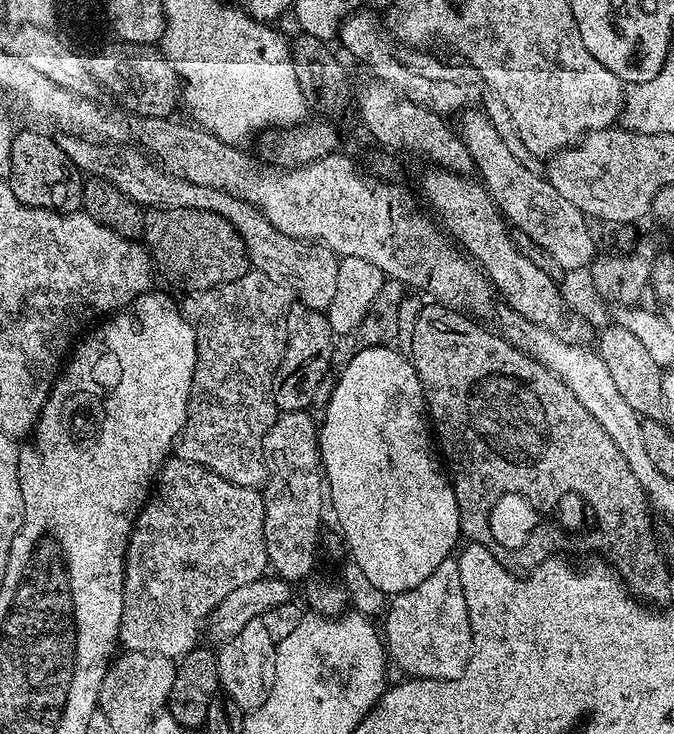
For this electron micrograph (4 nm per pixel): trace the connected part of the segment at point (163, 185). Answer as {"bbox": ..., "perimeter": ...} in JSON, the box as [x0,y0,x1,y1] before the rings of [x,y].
{"bbox":[58,134,340,310],"perimeter":[[[71,134],[61,135],[58,143],[60,149],[70,158],[70,162],[74,162],[74,166],[80,169],[85,177],[97,176],[99,180],[110,182],[118,190],[122,190],[122,194],[126,194],[128,198],[134,198],[134,202],[138,202],[145,209],[193,208],[194,210],[210,210],[222,214],[222,218],[226,218],[242,238],[248,251],[251,267],[255,271],[265,272],[267,276],[275,276],[277,280],[287,284],[294,293],[295,299],[301,304],[317,310],[326,310],[330,306],[330,301],[334,298],[334,289],[338,286],[340,260],[336,253],[331,252],[325,244],[299,240],[290,234],[284,234],[282,230],[275,228],[252,204],[234,198],[229,192],[214,190],[214,186],[198,186],[198,182],[186,182],[182,178],[172,176],[169,172],[164,171],[159,164],[149,159],[143,151],[137,150],[135,147],[125,146],[120,142],[97,142],[89,140],[87,136],[73,136]]]}

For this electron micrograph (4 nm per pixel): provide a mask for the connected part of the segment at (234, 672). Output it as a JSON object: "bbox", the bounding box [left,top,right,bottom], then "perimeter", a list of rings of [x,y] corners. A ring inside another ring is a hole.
{"bbox":[216,619,277,713],"perimeter":[[[263,619],[246,622],[238,634],[223,641],[219,645],[216,657],[218,658],[218,678],[223,695],[228,696],[238,706],[250,713],[266,698],[270,698],[270,690],[274,686],[274,662],[276,661],[277,641],[270,638]]]}

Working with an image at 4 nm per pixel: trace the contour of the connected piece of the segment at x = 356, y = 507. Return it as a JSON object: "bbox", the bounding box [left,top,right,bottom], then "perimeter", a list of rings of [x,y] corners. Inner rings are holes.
{"bbox":[318,346,462,598],"perimeter":[[[385,346],[382,348],[363,348],[362,350],[358,350],[351,356],[349,360],[343,365],[344,369],[340,372],[340,377],[336,380],[336,385],[332,388],[332,393],[328,396],[328,405],[324,408],[324,421],[321,419],[318,424],[318,443],[320,446],[320,466],[324,470],[324,479],[326,481],[326,496],[330,501],[330,508],[336,511],[336,520],[340,523],[340,530],[338,530],[339,535],[342,537],[343,543],[346,545],[348,543],[348,552],[350,555],[351,563],[356,564],[360,567],[364,573],[366,574],[366,579],[371,582],[374,586],[378,586],[378,590],[382,590],[384,592],[385,597],[391,598],[393,596],[397,596],[398,594],[402,594],[406,590],[414,590],[414,586],[418,586],[418,582],[423,582],[424,579],[430,578],[430,574],[434,574],[434,570],[438,570],[438,566],[442,566],[442,562],[446,559],[449,559],[453,555],[454,549],[457,547],[456,539],[461,539],[462,536],[462,525],[460,522],[460,507],[458,506],[458,502],[456,501],[456,490],[453,484],[453,481],[449,479],[447,475],[444,476],[440,473],[440,464],[441,461],[437,459],[435,460],[432,457],[432,444],[434,448],[434,440],[430,435],[430,420],[426,415],[426,405],[424,402],[424,391],[422,390],[422,386],[418,382],[418,374],[414,370],[414,366],[412,365],[411,359],[407,355],[404,356],[400,352],[395,352],[395,347]]]}

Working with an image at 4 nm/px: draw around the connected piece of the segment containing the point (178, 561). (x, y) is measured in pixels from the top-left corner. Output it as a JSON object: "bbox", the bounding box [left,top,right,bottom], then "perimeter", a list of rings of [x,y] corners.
{"bbox":[119,458,270,658],"perimeter":[[[169,458],[164,461],[159,476],[156,477],[154,491],[149,495],[148,502],[140,512],[140,517],[132,526],[128,539],[128,549],[124,555],[124,601],[122,602],[122,622],[120,623],[119,643],[130,652],[146,652],[149,656],[171,656],[183,658],[187,652],[197,647],[196,640],[205,631],[212,611],[220,605],[226,594],[238,590],[238,586],[246,586],[246,582],[259,580],[269,571],[270,565],[266,554],[266,538],[264,537],[264,497],[260,488],[238,486],[226,478],[222,478],[214,470],[196,464],[193,460]]]}

